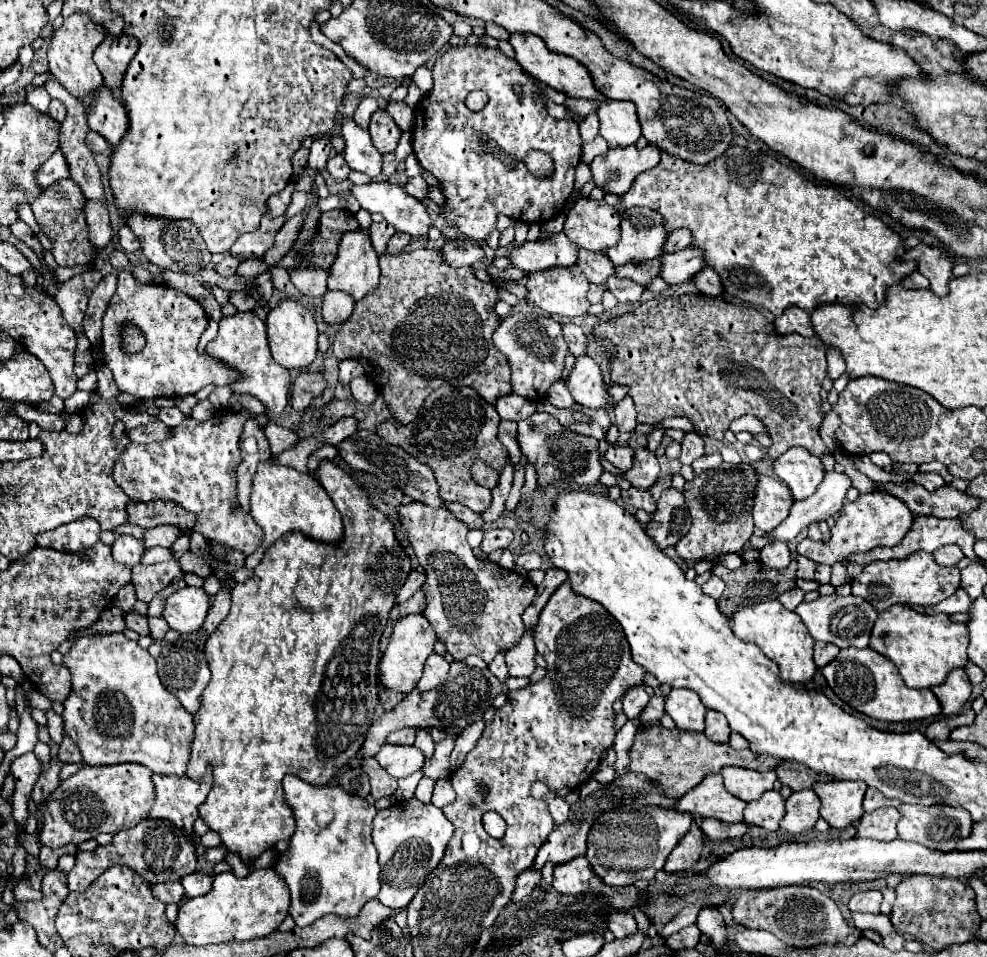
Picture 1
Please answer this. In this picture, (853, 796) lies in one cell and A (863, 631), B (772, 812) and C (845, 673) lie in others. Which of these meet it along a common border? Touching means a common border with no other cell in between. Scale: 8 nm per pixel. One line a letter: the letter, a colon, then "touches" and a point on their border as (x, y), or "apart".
A: apart
B: apart
C: apart

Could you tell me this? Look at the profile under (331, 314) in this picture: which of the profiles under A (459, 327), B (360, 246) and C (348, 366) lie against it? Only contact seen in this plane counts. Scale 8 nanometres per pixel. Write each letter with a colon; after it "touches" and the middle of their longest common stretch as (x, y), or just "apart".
A: touches (350, 314)
B: touches (345, 292)
C: apart

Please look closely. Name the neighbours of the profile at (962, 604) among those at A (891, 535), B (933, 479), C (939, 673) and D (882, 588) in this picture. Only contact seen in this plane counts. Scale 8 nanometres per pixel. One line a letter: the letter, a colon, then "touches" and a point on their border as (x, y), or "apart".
A: apart
B: apart
C: touches (926, 614)
D: touches (935, 603)

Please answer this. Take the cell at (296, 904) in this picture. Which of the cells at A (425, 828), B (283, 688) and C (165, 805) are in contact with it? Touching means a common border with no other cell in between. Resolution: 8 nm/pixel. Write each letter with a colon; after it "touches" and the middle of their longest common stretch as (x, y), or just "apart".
A: touches (377, 854)
B: touches (288, 802)
C: apart

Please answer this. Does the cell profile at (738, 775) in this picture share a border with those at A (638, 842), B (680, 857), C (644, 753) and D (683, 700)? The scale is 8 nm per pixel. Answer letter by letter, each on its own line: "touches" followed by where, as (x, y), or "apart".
A: apart
B: apart
C: touches (746, 768)
D: apart

